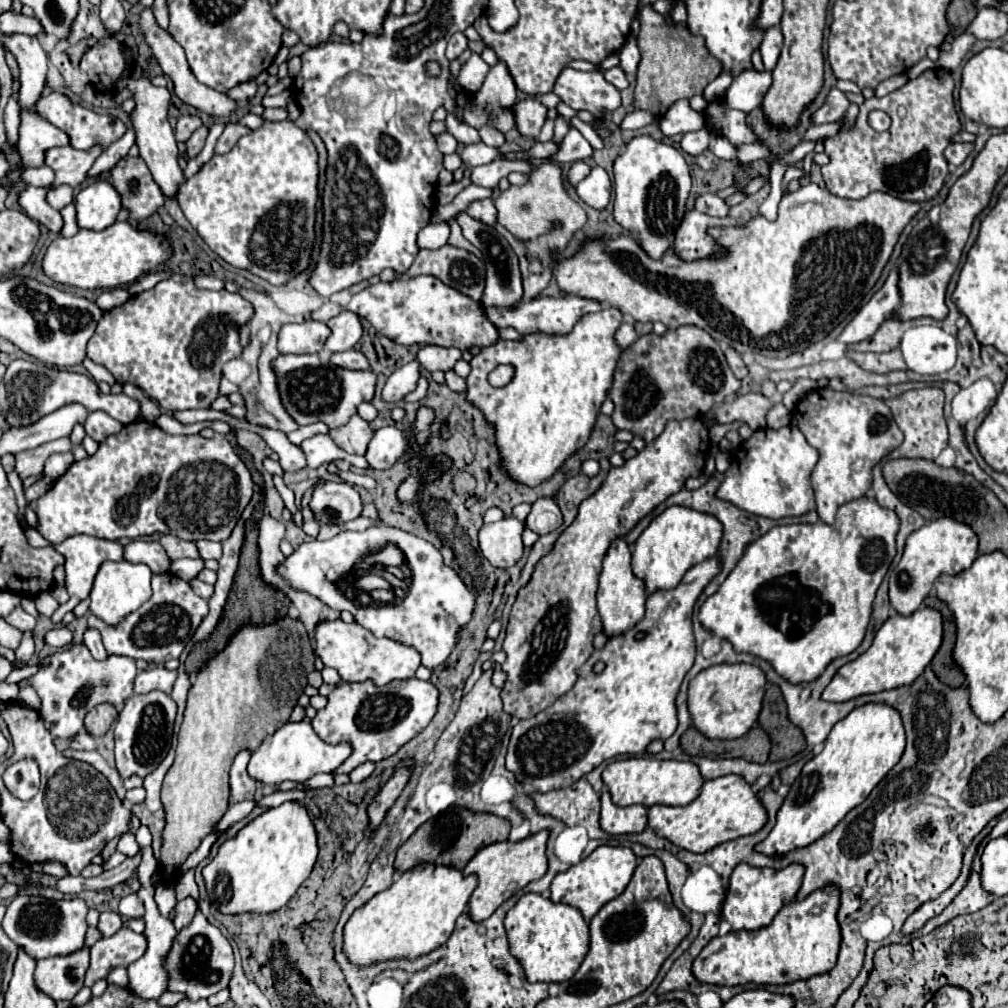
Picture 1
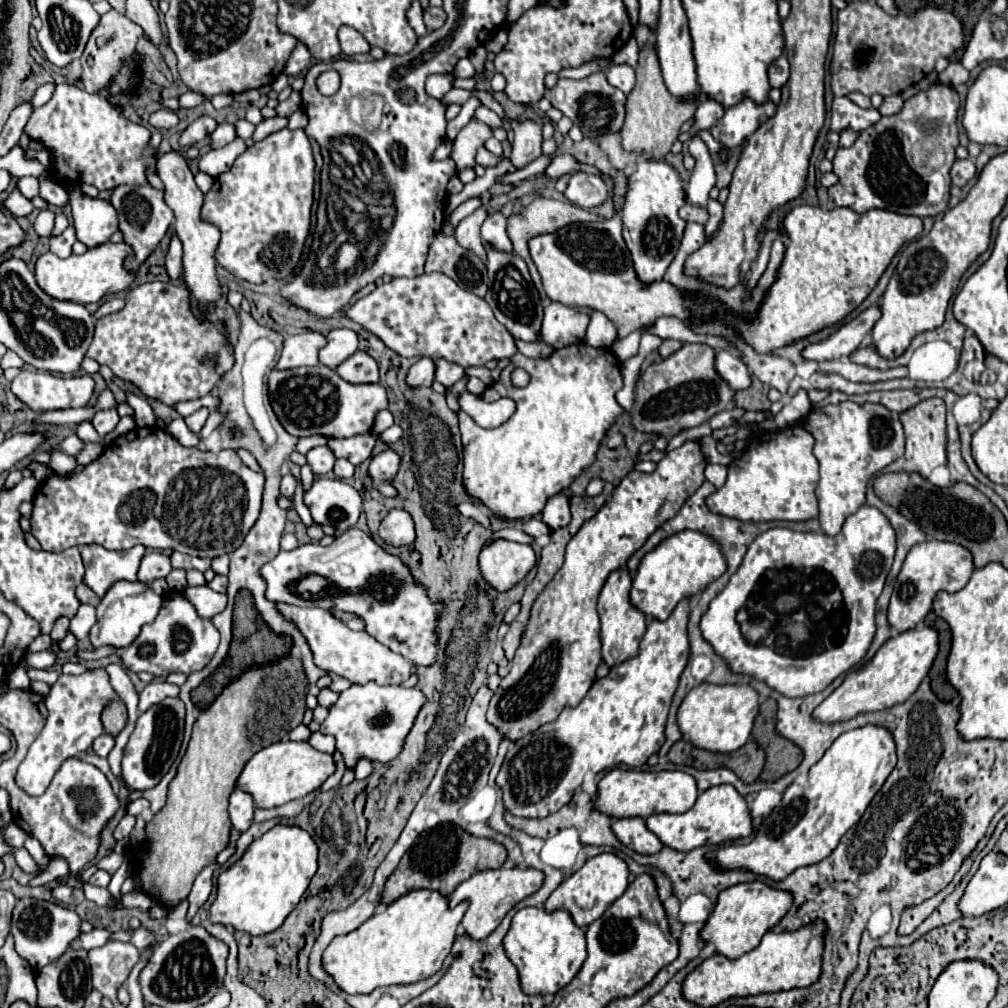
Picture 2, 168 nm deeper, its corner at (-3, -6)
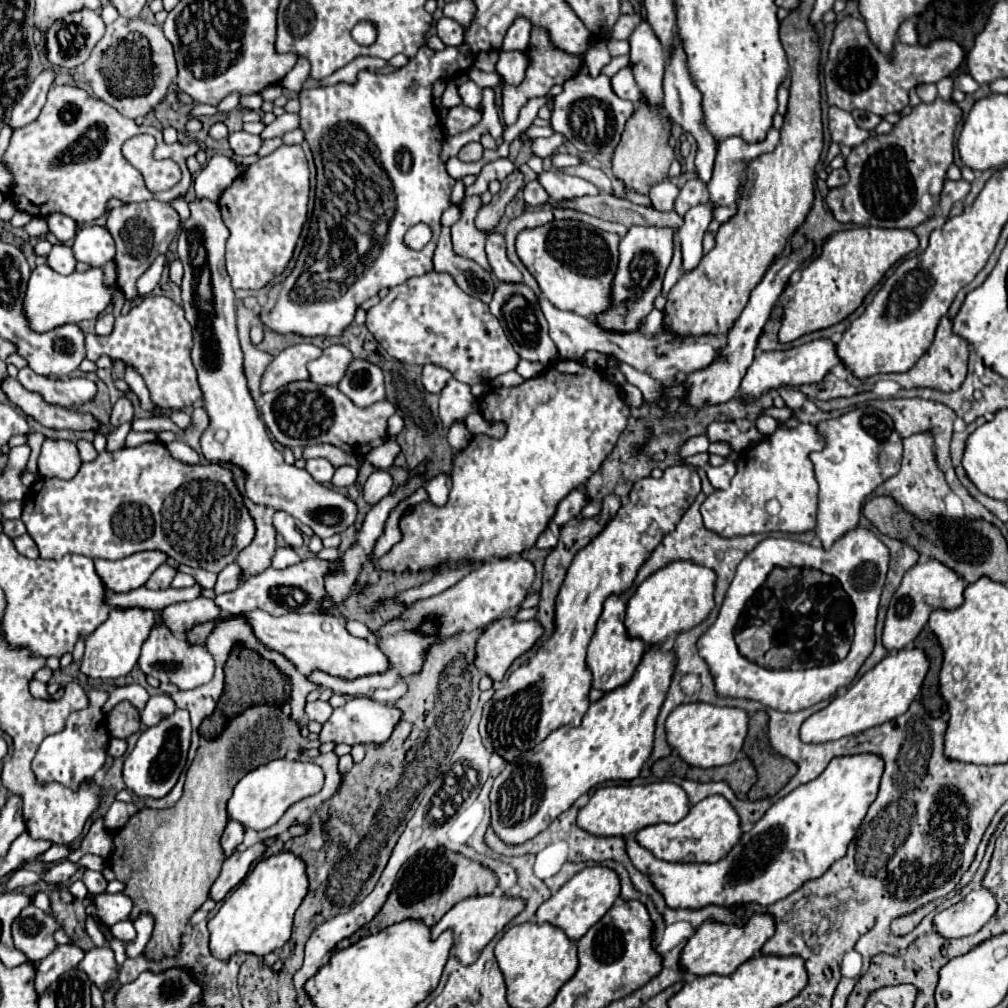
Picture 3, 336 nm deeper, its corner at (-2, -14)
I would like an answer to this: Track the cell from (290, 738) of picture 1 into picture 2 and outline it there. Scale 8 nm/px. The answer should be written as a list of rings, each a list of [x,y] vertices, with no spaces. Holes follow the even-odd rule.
[[[281,740],[257,752],[237,778],[237,788],[251,794],[255,808],[275,808],[317,790],[335,772],[333,756],[317,752],[309,742]]]

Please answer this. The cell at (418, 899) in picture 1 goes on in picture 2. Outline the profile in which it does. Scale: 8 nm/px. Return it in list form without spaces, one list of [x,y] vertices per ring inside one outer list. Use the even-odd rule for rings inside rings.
[[[411,890],[393,904],[381,906],[361,928],[337,936],[323,952],[321,966],[347,994],[369,994],[383,986],[425,980],[441,970],[467,906],[467,902],[461,902],[449,908],[439,892]]]

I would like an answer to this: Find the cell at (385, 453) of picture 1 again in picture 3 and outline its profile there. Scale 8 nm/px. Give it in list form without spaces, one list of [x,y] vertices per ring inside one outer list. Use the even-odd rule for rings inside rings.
[[[374,470],[364,484],[364,500],[368,504],[380,502],[392,490],[392,476],[386,470]]]

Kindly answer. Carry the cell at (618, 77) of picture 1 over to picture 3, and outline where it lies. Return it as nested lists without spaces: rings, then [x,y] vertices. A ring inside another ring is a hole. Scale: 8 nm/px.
[[[622,68],[616,76],[612,76],[612,90],[616,92],[616,96],[624,98],[624,100],[630,100],[634,104],[640,102],[640,88],[634,80],[634,74],[632,74],[632,68]]]

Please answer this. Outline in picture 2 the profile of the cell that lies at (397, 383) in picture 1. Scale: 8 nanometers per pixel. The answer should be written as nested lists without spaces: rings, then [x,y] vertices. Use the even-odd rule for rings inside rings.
[[[421,358],[417,360],[407,376],[407,384],[417,388],[417,386],[431,386],[435,380],[435,360],[433,358]]]

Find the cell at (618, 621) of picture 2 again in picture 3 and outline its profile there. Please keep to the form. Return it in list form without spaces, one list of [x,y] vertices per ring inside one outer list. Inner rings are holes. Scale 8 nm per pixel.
[[[612,594],[604,602],[602,616],[598,620],[596,632],[594,632],[592,642],[588,646],[588,660],[586,662],[588,662],[588,668],[592,670],[592,676],[594,676],[592,686],[600,688],[604,692],[618,688],[632,678],[632,674],[644,654],[644,646],[646,646],[640,638],[632,638],[628,634],[628,630],[624,628],[624,610],[626,610],[626,604],[622,602],[622,598],[618,594]]]

